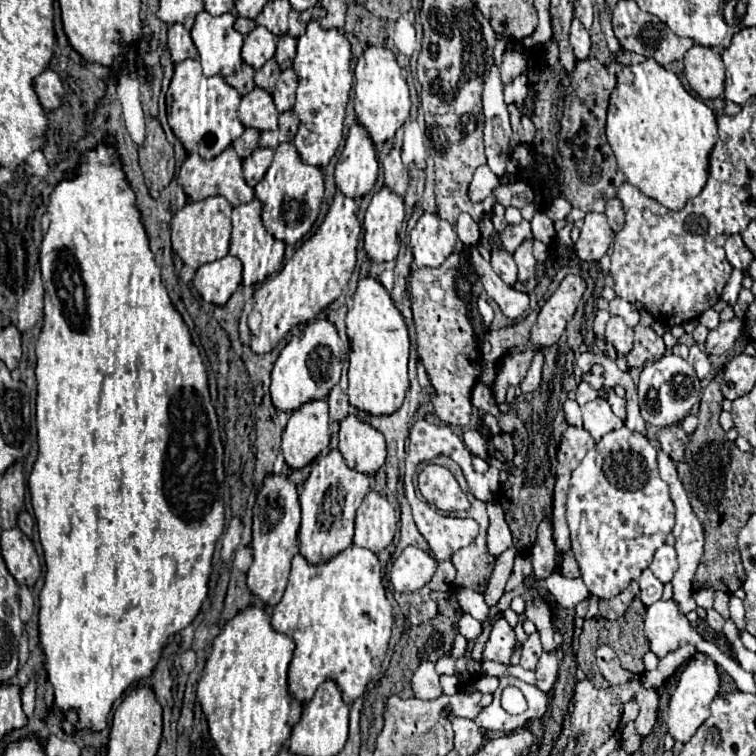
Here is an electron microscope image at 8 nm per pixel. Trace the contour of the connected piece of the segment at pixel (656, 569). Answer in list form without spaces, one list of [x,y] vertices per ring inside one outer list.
[[[662,545],[656,555],[654,561],[650,563],[650,571],[662,581],[662,583],[670,583],[674,573],[678,569],[678,561],[676,561],[676,551],[672,545]]]

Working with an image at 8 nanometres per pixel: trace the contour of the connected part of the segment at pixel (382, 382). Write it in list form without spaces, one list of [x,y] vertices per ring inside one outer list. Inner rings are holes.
[[[372,277],[358,283],[352,307],[346,315],[346,333],[350,339],[348,397],[350,405],[370,415],[390,415],[400,409],[409,388],[408,361],[410,339],[406,323],[390,299],[390,293]]]

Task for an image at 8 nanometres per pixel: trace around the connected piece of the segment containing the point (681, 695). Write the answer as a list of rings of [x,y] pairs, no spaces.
[[[696,653],[694,659],[688,663],[688,667],[682,671],[676,683],[676,689],[672,691],[672,697],[670,697],[666,727],[668,727],[668,733],[674,737],[674,741],[688,743],[696,733],[696,729],[710,717],[710,703],[716,697],[718,687],[720,687],[720,677],[716,671],[716,663],[702,653]]]

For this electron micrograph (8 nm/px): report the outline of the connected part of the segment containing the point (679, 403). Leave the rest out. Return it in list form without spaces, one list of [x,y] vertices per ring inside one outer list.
[[[664,355],[662,359],[648,363],[638,381],[638,401],[640,413],[646,423],[654,427],[668,427],[682,421],[692,407],[698,403],[700,397],[700,379],[694,373],[694,367],[676,355]]]

